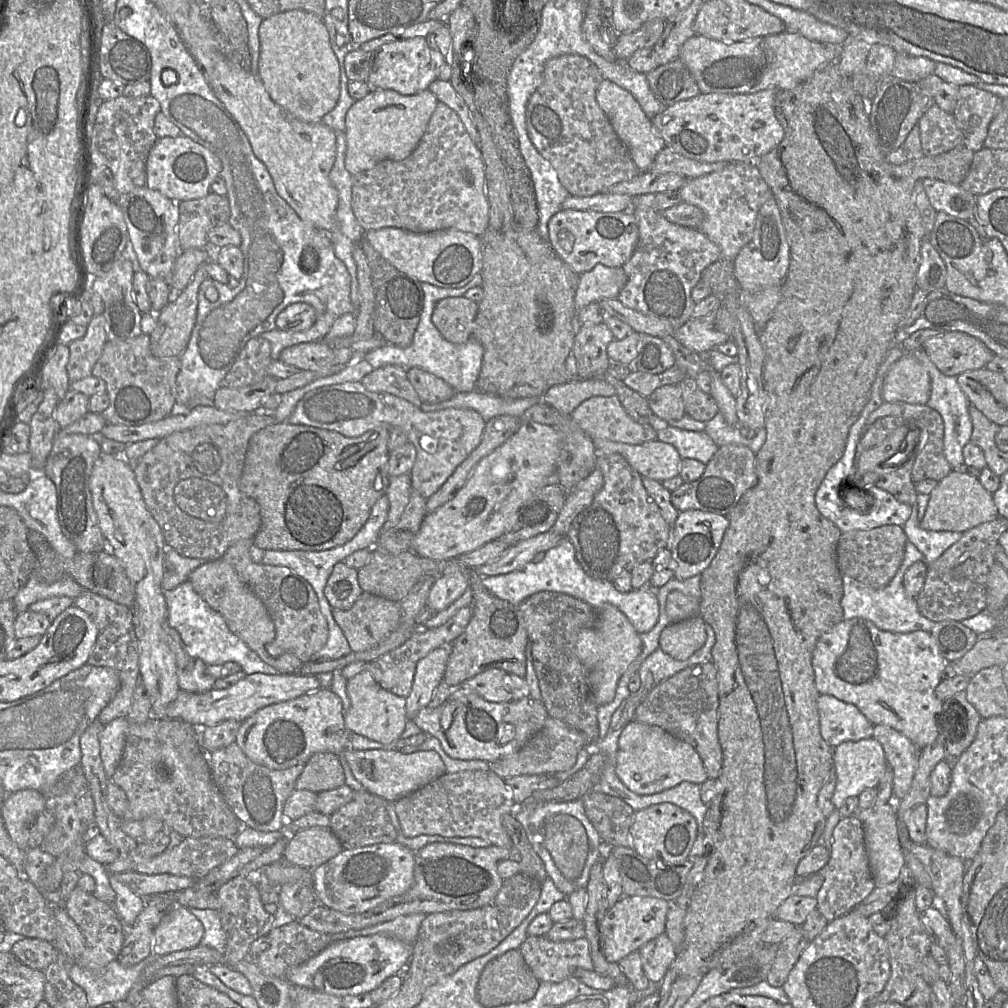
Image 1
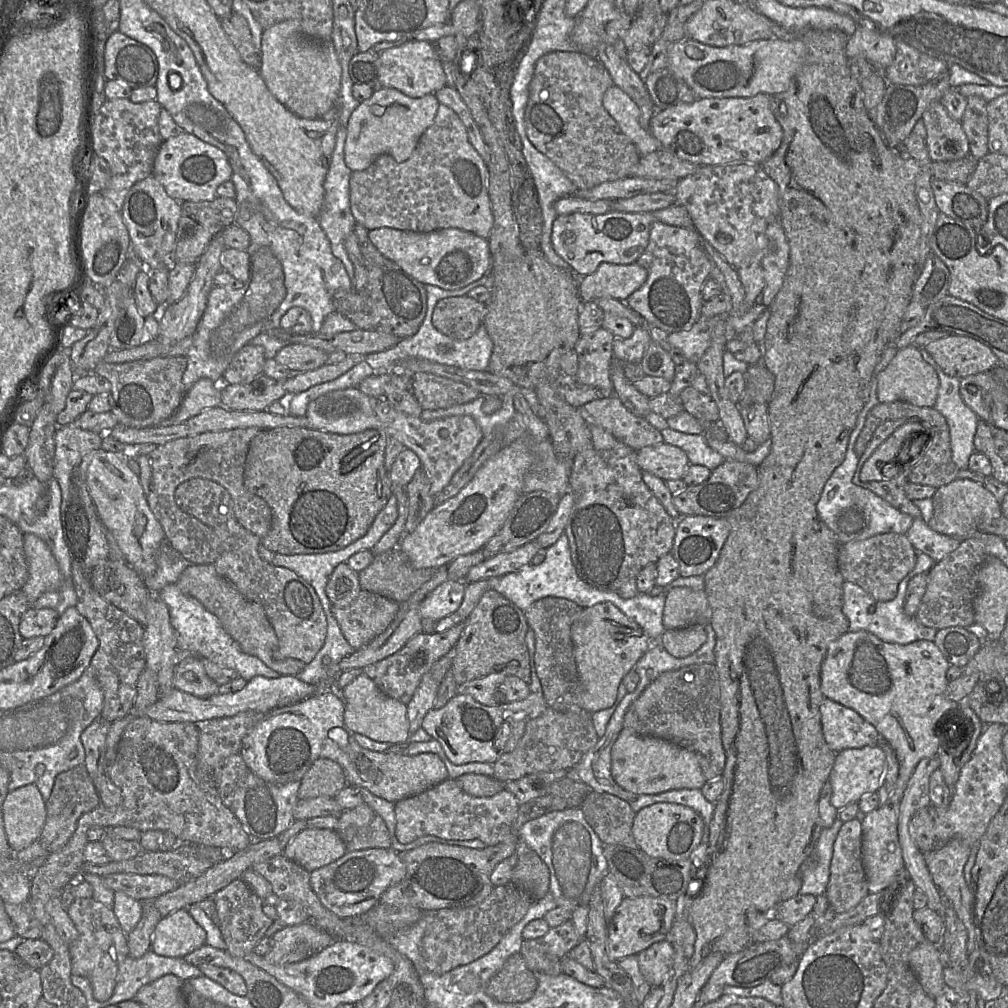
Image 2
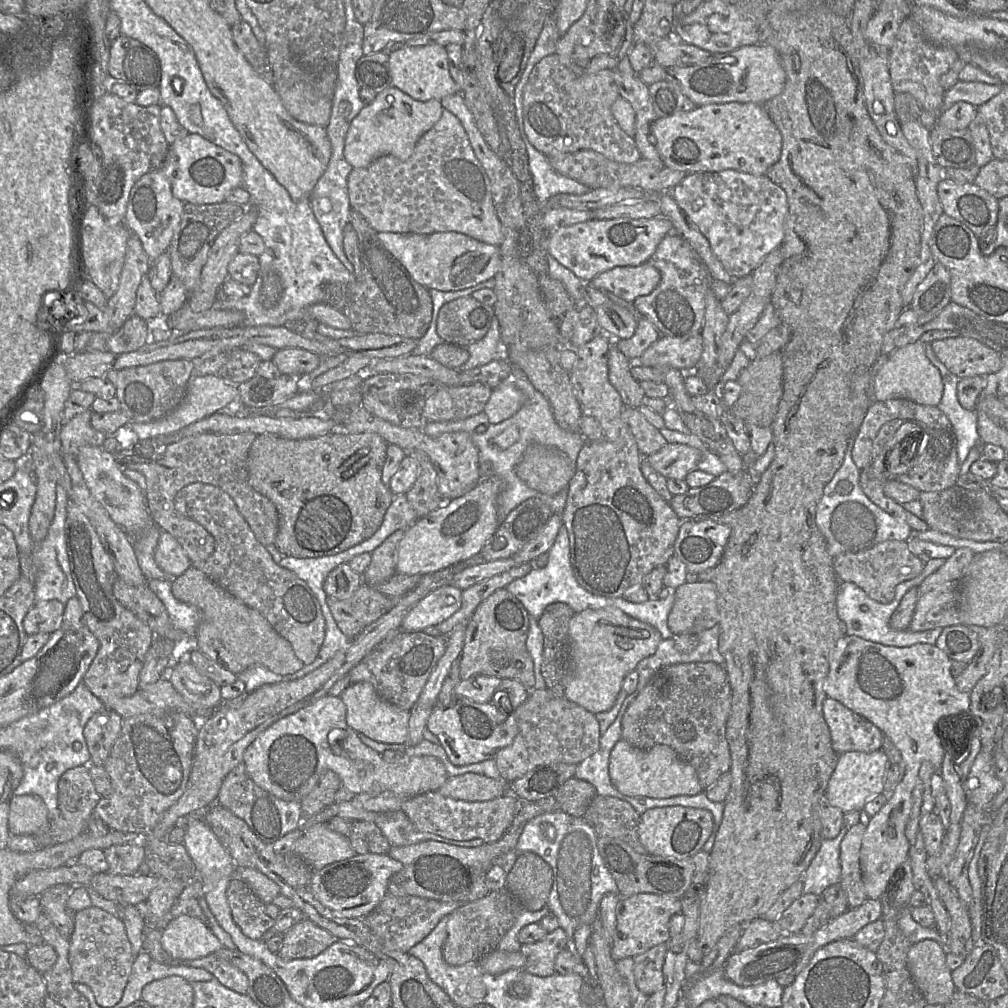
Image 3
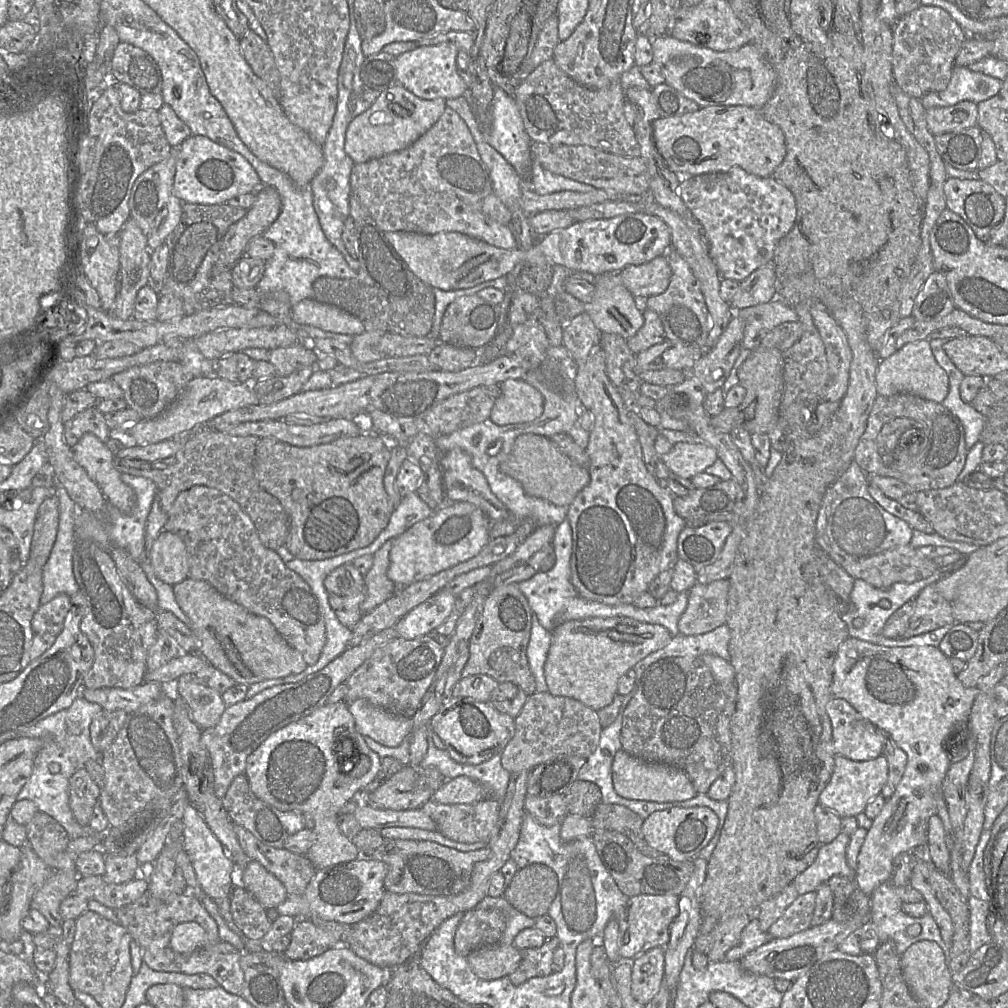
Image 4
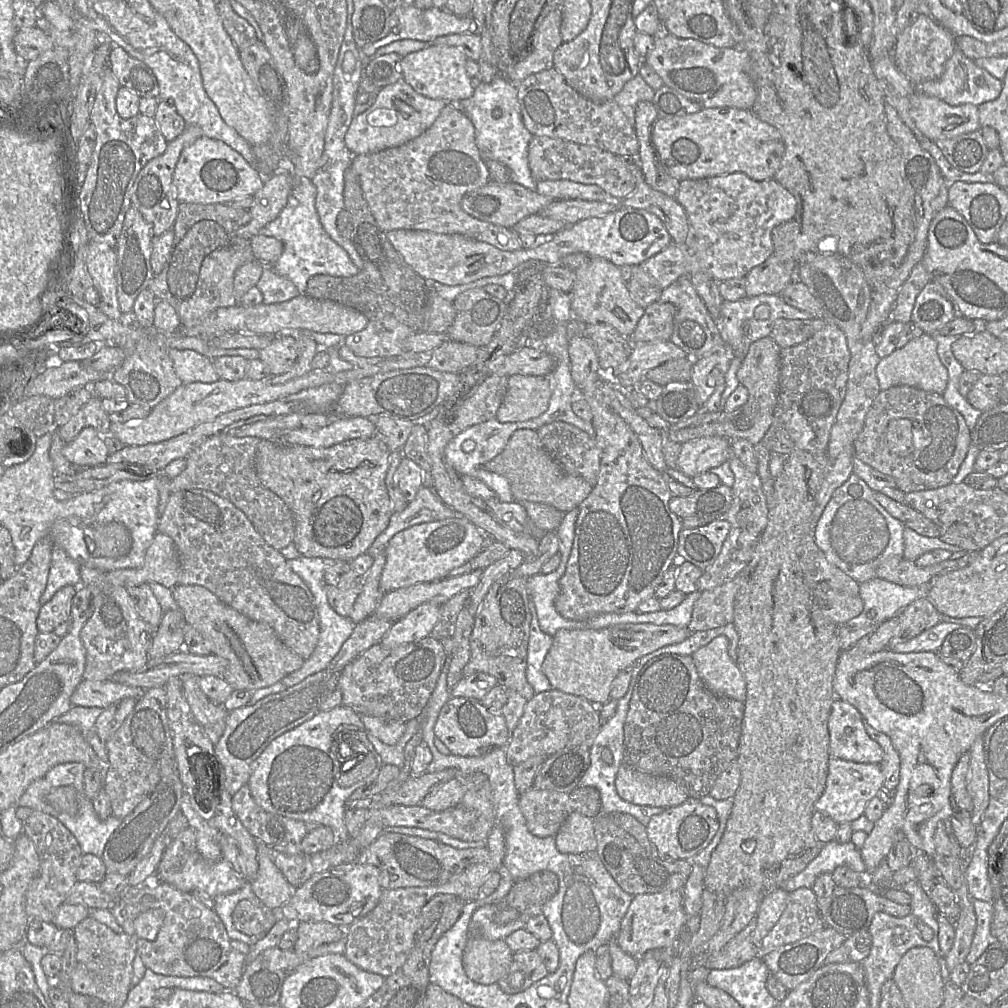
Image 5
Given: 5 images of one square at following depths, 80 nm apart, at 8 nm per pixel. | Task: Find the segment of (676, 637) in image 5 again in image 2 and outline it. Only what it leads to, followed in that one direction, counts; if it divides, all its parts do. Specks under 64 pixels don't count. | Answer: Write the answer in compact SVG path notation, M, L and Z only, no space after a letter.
M610 602L584 608L572 624L571 638L578 671L577 705L589 714L614 704L623 678L652 645L641 627Z

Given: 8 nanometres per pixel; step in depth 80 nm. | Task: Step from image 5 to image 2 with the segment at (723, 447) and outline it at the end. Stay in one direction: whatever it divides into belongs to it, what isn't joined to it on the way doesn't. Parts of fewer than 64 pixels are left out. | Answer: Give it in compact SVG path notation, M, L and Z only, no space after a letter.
M665 442L643 447L635 451L636 462L641 471L646 471L664 481L682 479L690 462L679 447Z

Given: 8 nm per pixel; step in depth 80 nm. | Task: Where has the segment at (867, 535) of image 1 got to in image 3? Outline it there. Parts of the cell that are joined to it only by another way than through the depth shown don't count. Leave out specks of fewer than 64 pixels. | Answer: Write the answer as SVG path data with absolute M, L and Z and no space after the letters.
M887 540L859 552L844 552L834 558L834 568L840 582L855 583L880 603L891 602L897 585L917 577L924 566L925 561L911 552L908 541L898 540Z

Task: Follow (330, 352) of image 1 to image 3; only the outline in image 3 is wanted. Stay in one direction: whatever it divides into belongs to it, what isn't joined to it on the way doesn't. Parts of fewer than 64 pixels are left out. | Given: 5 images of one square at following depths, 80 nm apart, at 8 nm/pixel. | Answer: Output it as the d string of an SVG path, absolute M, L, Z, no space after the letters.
M294 347L277 350L271 360L283 375L308 375L322 361L321 357L314 352Z

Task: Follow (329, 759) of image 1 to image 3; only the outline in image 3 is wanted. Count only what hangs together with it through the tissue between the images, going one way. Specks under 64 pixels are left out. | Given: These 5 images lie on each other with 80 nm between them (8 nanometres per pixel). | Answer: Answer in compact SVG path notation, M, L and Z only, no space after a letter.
M333 771L323 773L316 787L300 801L305 818L312 817L325 807L335 804L334 796L341 788L340 777Z

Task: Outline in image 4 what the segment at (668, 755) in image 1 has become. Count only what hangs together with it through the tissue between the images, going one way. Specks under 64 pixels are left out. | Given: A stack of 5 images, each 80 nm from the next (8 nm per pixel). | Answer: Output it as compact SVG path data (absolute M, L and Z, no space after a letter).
M620 749L614 755L611 771L615 791L627 799L678 802L689 800L697 794L692 782L681 769L662 763L650 763L640 760L623 749Z

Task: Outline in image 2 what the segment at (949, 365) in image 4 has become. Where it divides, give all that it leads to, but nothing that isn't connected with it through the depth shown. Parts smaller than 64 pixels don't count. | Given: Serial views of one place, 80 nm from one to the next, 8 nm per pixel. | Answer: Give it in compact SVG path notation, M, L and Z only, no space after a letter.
M920 348L923 359L937 372L939 377L939 391L935 405L933 406L945 418L950 430L952 459L959 470L968 468L968 461L975 451L974 437L978 425L977 414L969 408L960 395L960 379L947 375L925 348Z

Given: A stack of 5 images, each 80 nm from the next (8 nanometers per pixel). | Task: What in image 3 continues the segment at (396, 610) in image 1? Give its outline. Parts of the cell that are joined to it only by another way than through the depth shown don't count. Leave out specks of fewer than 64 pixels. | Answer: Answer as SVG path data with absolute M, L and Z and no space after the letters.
M363 584L346 600L327 596L327 603L341 632L350 639L357 637L369 625L388 613L398 599Z

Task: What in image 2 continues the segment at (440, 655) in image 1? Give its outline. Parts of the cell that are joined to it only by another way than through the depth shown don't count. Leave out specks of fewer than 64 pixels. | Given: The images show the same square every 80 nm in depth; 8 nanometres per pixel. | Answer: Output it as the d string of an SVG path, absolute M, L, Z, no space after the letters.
M431 671L423 675L412 699L407 704L410 734L416 732L421 727L423 718L433 708L439 684L440 682L434 679Z

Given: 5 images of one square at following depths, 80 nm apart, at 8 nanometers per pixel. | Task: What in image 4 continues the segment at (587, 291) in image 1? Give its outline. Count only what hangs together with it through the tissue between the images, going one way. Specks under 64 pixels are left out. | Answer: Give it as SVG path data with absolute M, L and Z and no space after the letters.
M664 255L640 264L629 265L618 272L622 284L638 300L664 292L671 279L671 268Z

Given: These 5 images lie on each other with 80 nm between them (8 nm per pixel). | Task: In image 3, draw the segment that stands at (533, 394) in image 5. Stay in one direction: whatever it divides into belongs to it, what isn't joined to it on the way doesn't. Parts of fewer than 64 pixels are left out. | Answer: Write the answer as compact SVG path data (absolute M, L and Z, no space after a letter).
M510 380L493 387L484 412L491 423L497 424L515 415L524 405L523 393Z

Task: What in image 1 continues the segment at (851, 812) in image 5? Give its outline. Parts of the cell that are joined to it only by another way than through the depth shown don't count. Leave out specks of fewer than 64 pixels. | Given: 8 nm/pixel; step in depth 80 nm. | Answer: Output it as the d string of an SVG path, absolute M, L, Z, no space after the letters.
M874 738L858 741L845 741L833 749L833 770L836 784L832 796L832 803L838 810L844 800L859 794L868 788L876 788L887 766L882 745Z

